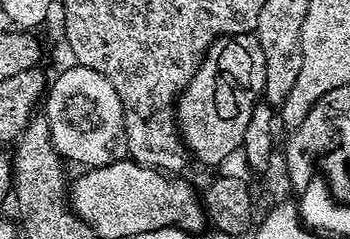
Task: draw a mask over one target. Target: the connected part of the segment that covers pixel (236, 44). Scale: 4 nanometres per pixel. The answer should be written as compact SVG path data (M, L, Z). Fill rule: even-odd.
M246 32L236 36L221 36L211 43L198 70L191 75L186 88L179 93L173 111L177 121L177 131L190 155L203 164L217 166L226 156L240 151L245 138L245 125L253 106L263 96L265 87L265 54L259 45L259 37Z

